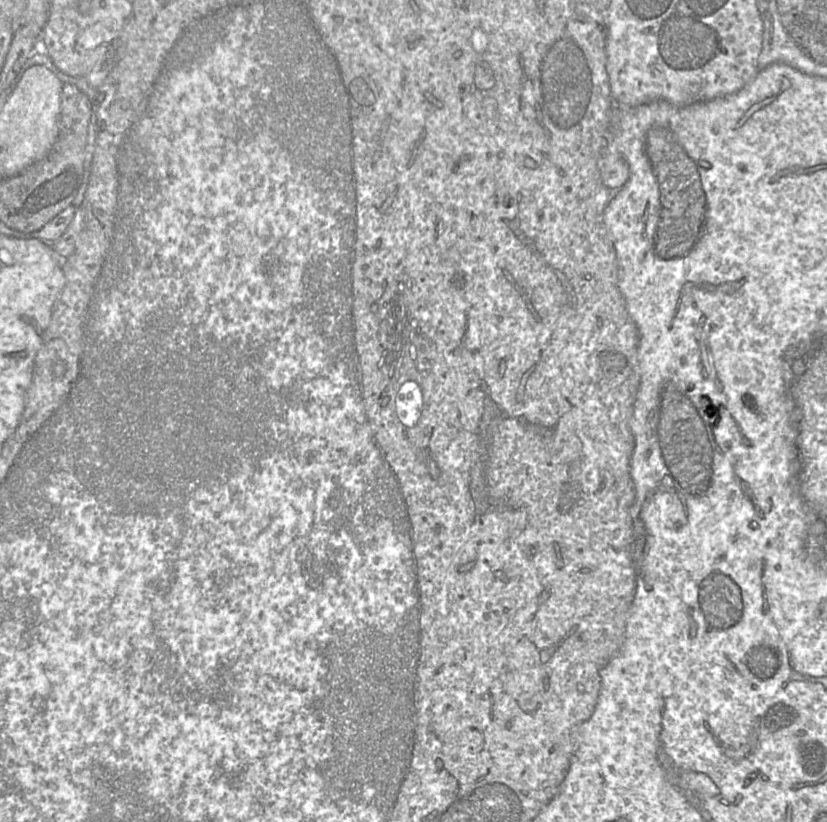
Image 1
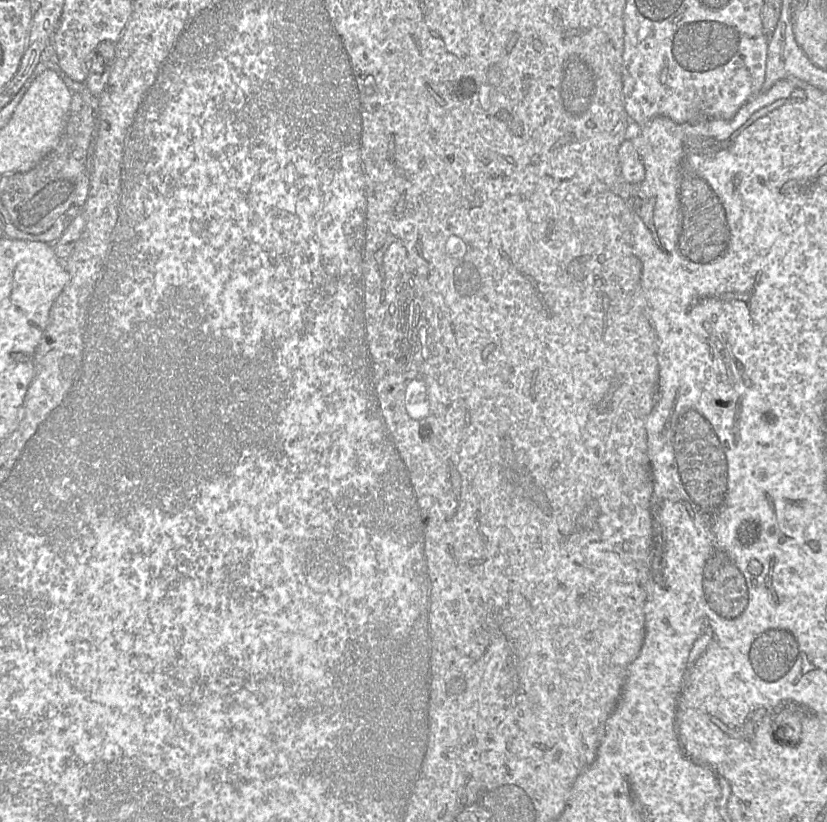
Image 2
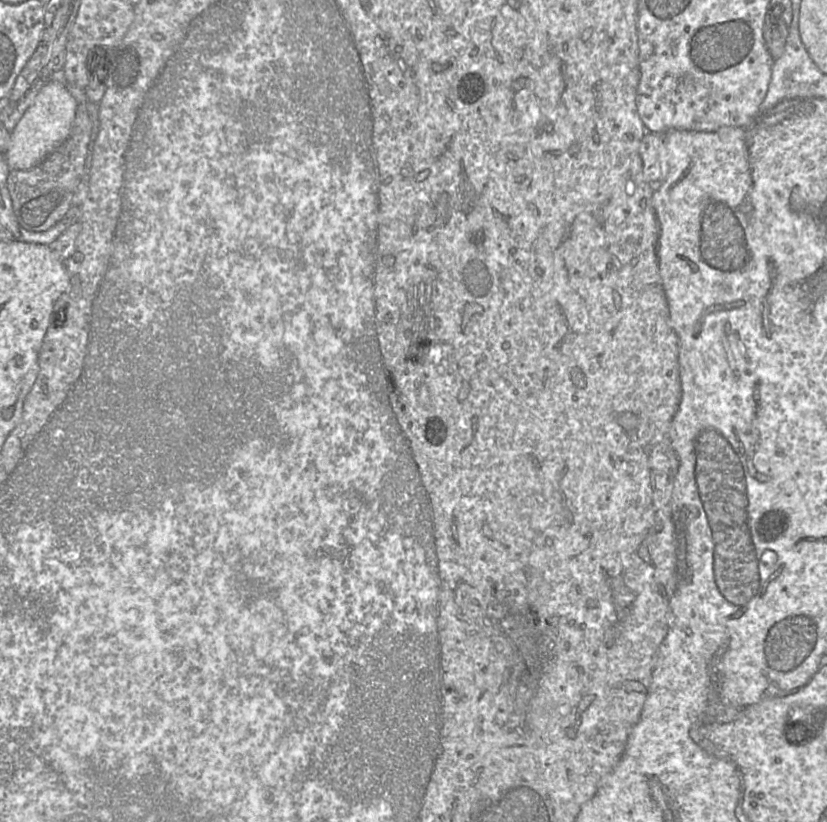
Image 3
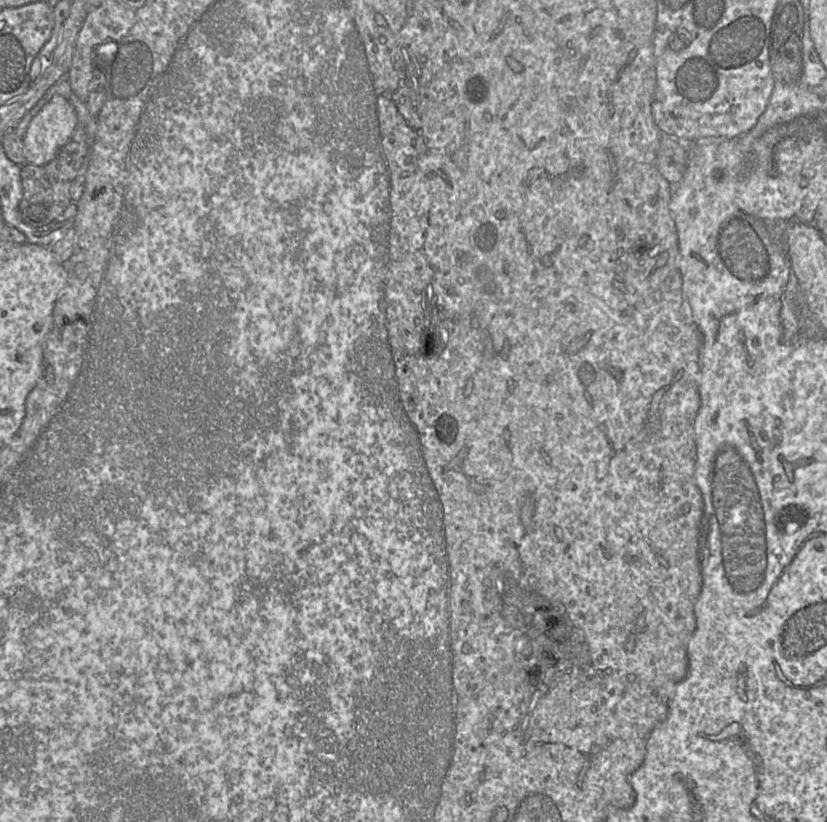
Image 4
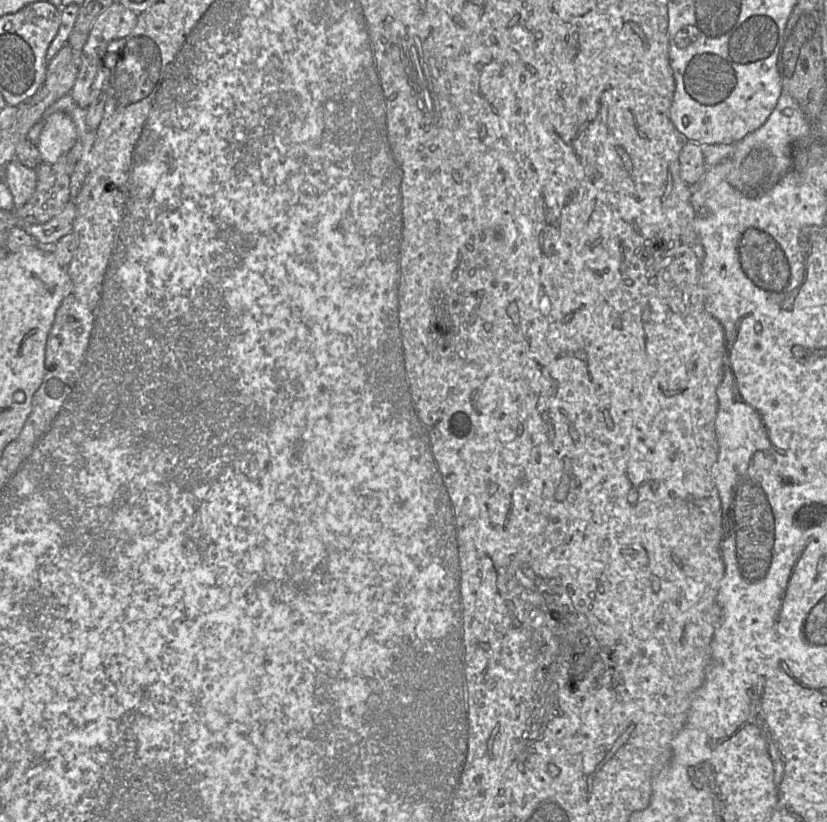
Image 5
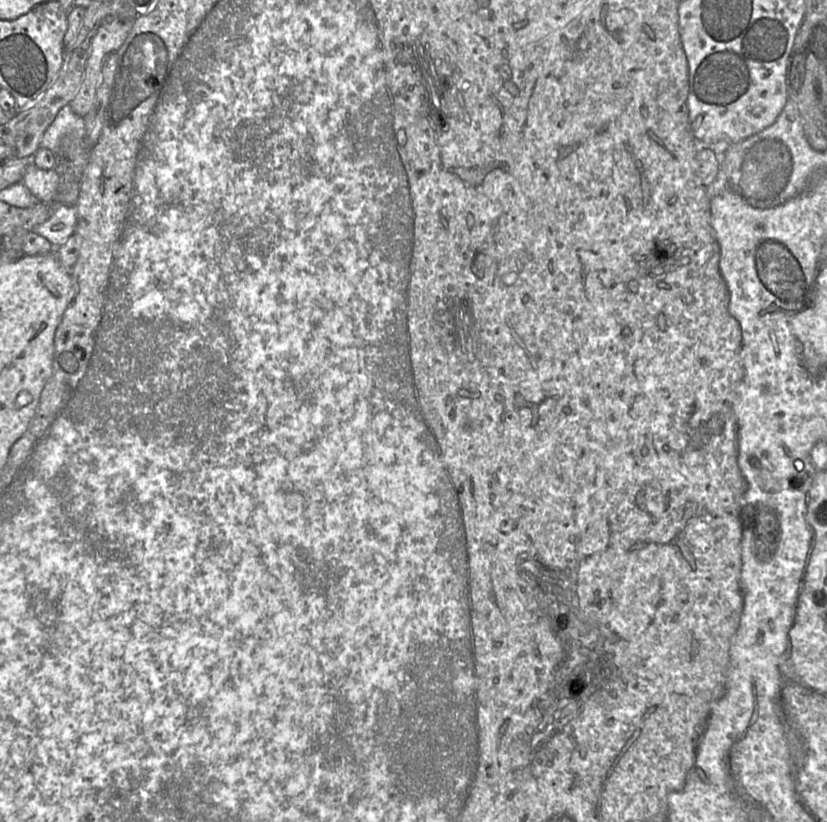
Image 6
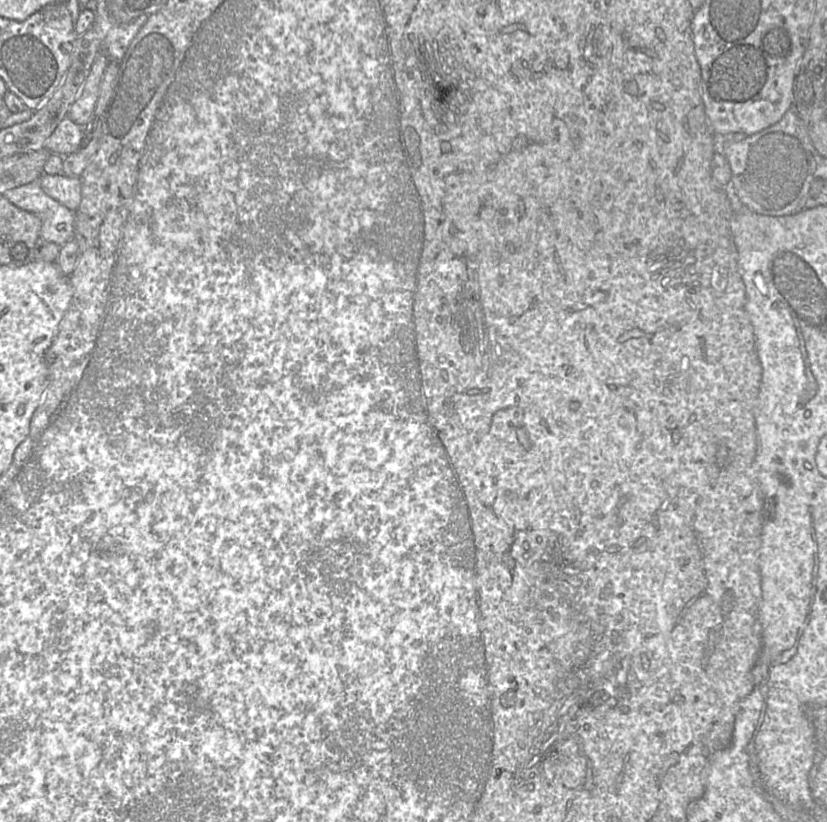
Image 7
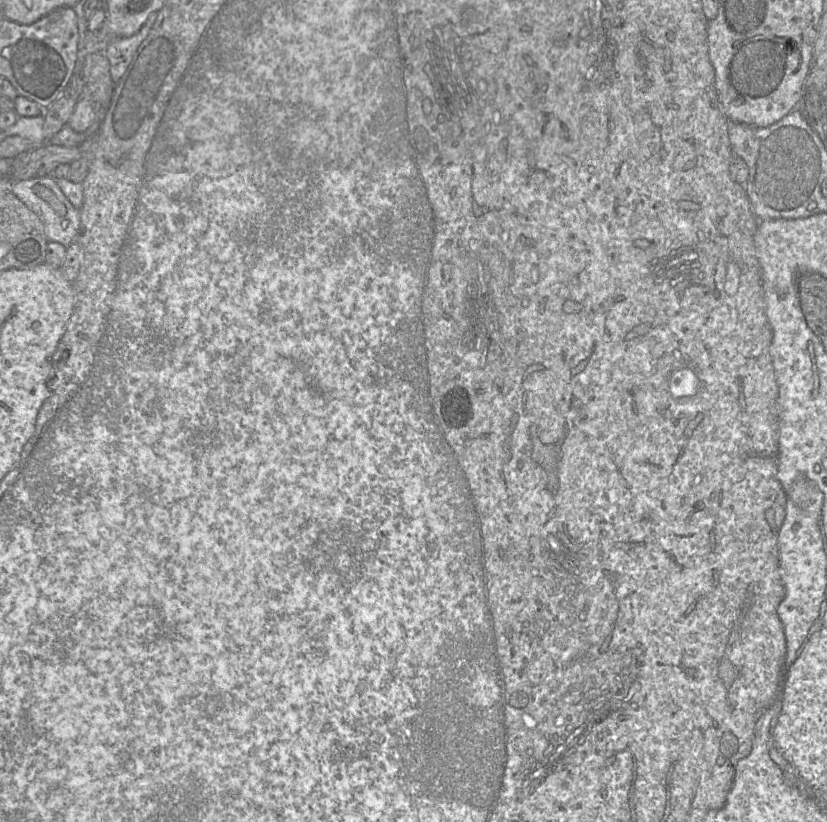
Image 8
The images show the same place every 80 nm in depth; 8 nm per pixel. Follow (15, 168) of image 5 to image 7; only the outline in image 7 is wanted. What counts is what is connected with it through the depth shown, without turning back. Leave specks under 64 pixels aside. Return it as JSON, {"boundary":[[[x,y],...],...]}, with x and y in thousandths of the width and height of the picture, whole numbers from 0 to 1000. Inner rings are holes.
{"boundary":[[[51,212],[47,221],[58,238],[80,251],[83,255],[93,257],[98,246],[97,217],[82,215],[77,212]]]}

